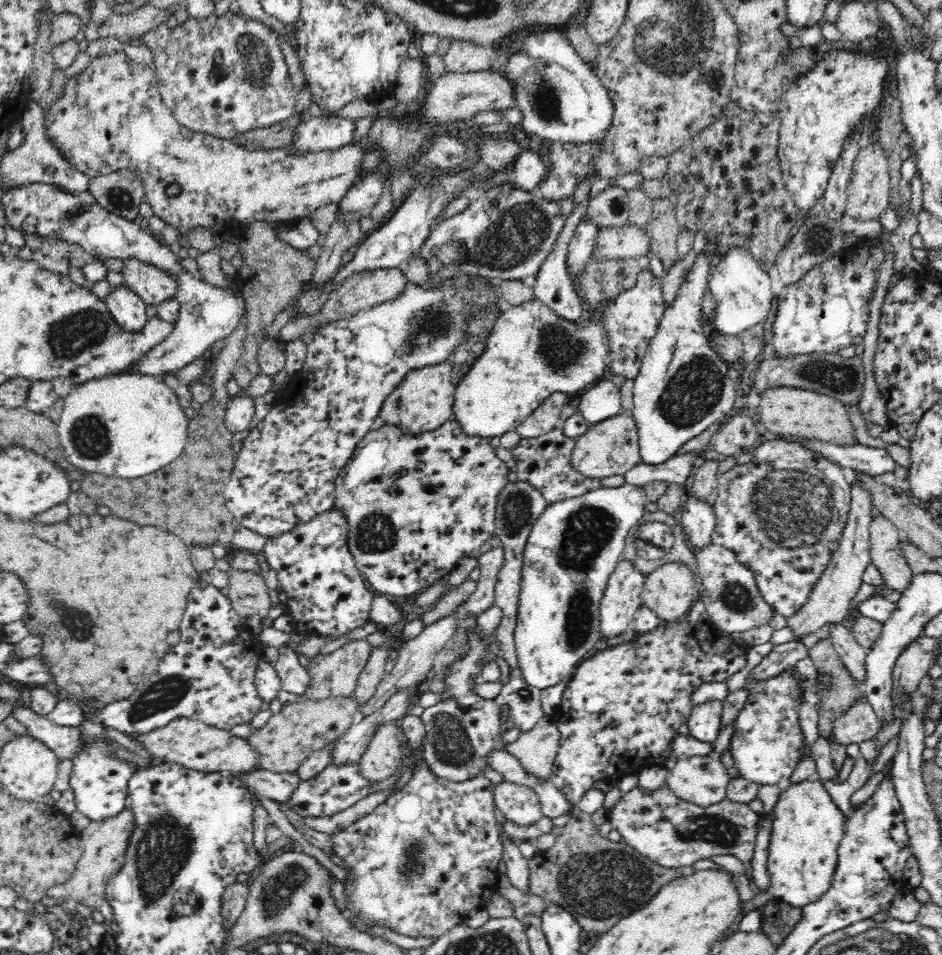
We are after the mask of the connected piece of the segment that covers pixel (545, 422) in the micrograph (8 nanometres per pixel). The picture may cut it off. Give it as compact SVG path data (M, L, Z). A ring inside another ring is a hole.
M562 392L550 395L530 416L527 416L515 431L521 438L534 438L563 426L561 410L568 404L570 397Z

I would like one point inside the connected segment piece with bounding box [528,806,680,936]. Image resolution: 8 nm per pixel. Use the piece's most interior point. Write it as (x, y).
(598, 881)

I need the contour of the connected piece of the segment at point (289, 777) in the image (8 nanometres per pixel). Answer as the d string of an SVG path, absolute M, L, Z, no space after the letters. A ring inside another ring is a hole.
M258 769L249 775L240 775L239 779L251 790L255 790L260 797L265 797L284 804L290 802L301 778L297 770L294 772L270 772Z

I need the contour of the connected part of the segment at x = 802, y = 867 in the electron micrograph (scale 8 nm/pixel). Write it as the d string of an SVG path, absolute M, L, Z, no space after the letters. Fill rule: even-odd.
M810 779L782 786L773 818L767 858L770 892L773 898L801 909L820 900L830 888L847 817L834 805L821 781Z

